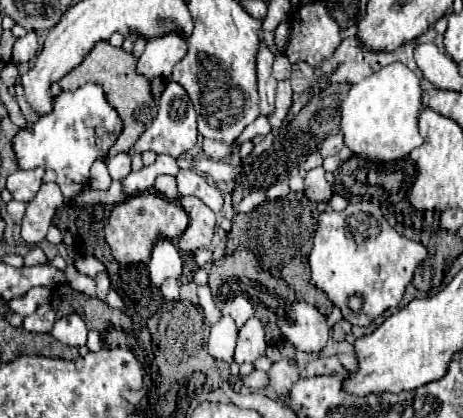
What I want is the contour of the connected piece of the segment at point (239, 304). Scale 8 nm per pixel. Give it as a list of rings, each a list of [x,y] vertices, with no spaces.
[[[238,296],[238,298],[234,298],[234,300],[230,300],[230,302],[226,302],[226,304],[224,304],[222,314],[232,316],[232,318],[234,318],[234,322],[236,322],[236,326],[238,326],[238,328],[242,328],[242,326],[244,326],[244,322],[246,322],[248,318],[252,318],[252,316],[254,316],[254,308],[252,308],[252,302],[250,302],[248,298]]]

